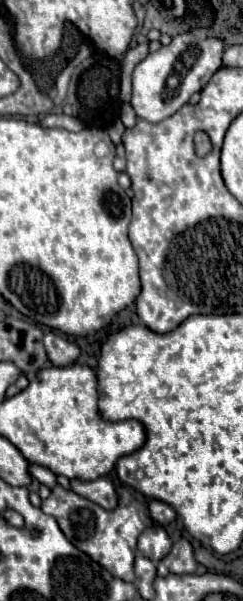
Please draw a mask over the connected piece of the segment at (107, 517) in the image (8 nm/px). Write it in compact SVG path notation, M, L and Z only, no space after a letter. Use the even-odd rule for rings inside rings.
M57 485L51 489L51 495L41 503L41 511L47 515L53 515L63 531L63 535L83 553L87 553L93 561L97 561L101 567L105 567L113 577L119 577L123 581L135 581L133 575L133 543L137 543L139 533L147 527L149 515L147 505L141 503L127 487L121 487L121 505L115 511L105 511L97 503L91 503L83 497L79 497L73 491L63 489Z

